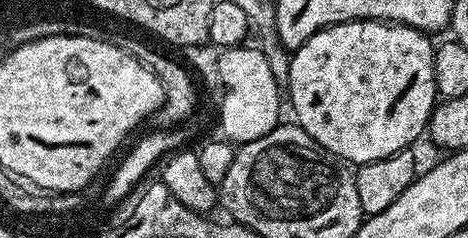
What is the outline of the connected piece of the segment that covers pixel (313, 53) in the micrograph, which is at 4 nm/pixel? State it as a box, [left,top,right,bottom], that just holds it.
[286,21,438,167]

